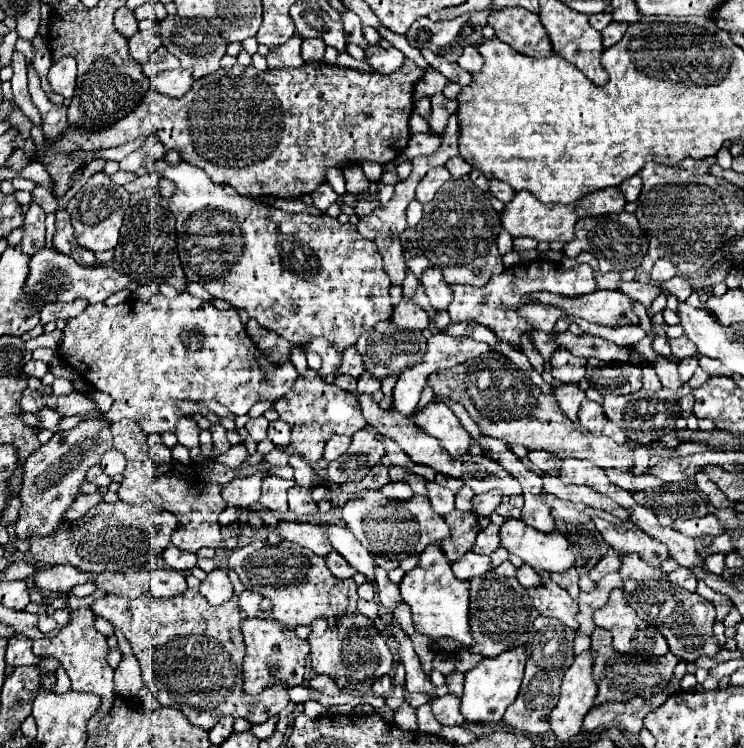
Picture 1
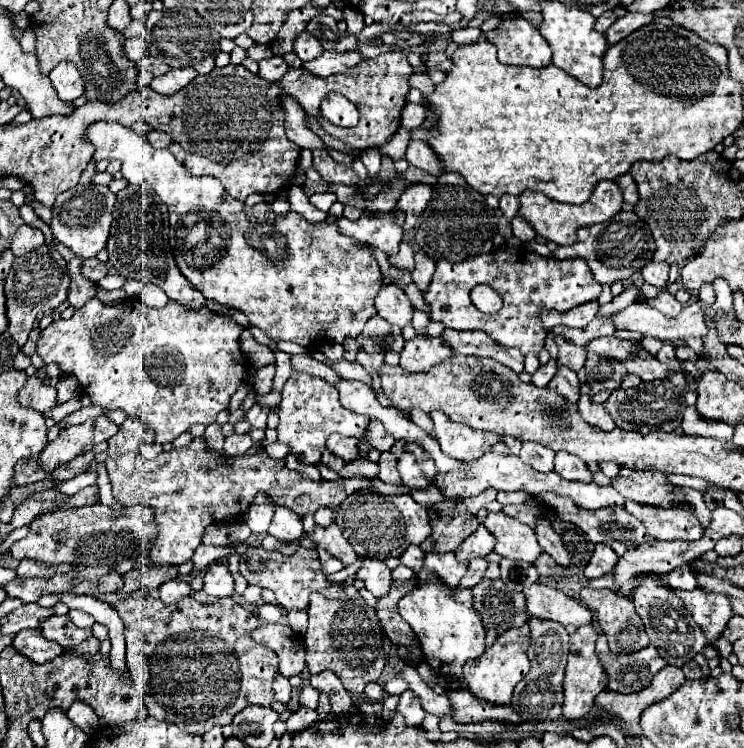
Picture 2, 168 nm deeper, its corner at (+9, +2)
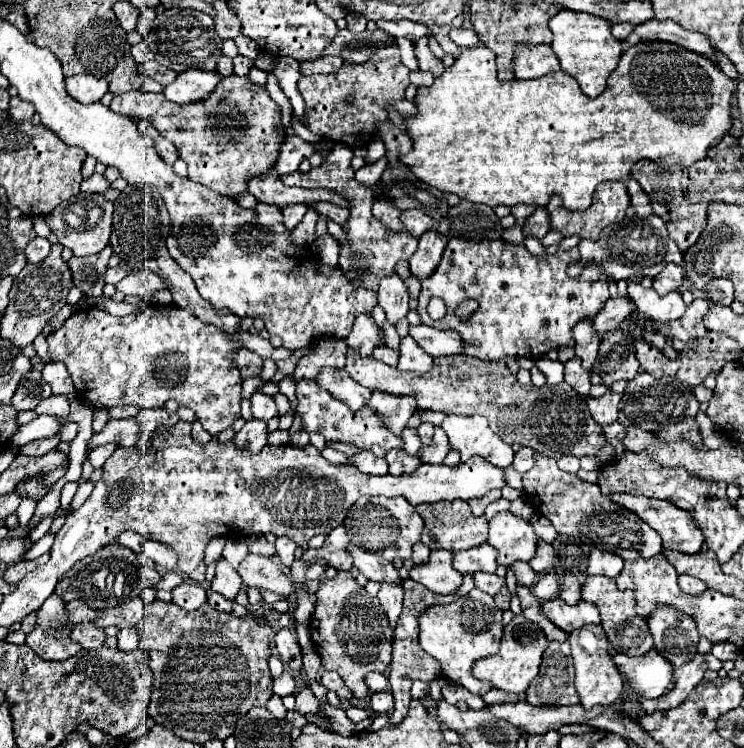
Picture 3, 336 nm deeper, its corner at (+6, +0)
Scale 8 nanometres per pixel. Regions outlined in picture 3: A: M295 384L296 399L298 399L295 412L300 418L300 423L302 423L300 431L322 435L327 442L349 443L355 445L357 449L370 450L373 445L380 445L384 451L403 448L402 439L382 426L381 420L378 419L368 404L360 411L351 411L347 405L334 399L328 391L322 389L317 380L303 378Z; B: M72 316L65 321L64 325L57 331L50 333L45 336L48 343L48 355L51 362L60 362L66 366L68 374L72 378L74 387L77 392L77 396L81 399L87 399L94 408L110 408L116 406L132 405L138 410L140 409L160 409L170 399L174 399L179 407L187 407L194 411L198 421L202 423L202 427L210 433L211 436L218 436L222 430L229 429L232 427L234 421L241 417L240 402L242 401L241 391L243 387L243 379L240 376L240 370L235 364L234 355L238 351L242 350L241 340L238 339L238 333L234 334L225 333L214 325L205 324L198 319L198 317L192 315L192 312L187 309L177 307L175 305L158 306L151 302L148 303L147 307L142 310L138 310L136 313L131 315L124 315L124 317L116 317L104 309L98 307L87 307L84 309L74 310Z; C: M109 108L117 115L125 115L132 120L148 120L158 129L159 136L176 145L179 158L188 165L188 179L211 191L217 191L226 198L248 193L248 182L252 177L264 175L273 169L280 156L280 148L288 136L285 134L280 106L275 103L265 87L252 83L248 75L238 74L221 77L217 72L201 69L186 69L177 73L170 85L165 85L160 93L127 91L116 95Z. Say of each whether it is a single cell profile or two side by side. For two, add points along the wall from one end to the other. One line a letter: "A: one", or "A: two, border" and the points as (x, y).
A: one
B: one
C: two, border (222, 77), (203, 98), (191, 102), (179, 103), (170, 101), (161, 91)

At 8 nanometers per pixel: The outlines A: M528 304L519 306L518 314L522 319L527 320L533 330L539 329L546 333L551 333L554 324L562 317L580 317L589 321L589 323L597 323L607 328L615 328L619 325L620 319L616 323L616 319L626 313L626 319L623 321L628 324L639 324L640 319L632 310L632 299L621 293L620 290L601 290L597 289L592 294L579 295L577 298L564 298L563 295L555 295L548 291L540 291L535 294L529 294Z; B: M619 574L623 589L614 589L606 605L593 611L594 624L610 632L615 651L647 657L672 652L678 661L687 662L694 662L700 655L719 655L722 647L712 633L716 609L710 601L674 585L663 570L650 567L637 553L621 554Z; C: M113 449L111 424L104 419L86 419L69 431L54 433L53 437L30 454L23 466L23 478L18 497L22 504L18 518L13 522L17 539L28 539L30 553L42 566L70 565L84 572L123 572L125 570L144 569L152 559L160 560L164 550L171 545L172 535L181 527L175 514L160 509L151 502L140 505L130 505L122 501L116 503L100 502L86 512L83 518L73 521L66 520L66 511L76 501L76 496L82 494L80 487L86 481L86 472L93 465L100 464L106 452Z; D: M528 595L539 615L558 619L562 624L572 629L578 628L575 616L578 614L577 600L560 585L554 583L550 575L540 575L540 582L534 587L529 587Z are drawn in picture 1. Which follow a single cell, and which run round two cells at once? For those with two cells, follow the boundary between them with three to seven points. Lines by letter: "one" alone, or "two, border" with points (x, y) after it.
A: two, border (529, 302), (556, 306), (566, 316)
B: two, border (623, 589), (626, 601), (642, 619), (650, 623), (665, 638), (670, 651)
C: two, border (67, 520), (48, 536), (32, 536), (28, 539)
D: one

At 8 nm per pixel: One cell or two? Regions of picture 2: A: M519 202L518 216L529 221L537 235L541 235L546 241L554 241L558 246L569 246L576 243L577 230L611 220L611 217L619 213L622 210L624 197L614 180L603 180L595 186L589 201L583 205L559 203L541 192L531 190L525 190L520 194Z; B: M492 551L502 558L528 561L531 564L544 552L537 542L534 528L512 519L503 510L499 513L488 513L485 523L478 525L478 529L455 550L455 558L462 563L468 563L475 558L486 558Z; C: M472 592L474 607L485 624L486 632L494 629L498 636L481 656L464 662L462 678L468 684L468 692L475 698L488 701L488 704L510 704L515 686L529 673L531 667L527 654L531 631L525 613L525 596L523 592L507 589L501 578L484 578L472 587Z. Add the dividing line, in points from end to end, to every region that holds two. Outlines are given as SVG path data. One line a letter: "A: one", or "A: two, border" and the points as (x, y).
A: one
B: two, border (483, 524), (495, 539), (494, 550)
C: two, border (527, 622), (517, 627), (507, 628), (498, 634)

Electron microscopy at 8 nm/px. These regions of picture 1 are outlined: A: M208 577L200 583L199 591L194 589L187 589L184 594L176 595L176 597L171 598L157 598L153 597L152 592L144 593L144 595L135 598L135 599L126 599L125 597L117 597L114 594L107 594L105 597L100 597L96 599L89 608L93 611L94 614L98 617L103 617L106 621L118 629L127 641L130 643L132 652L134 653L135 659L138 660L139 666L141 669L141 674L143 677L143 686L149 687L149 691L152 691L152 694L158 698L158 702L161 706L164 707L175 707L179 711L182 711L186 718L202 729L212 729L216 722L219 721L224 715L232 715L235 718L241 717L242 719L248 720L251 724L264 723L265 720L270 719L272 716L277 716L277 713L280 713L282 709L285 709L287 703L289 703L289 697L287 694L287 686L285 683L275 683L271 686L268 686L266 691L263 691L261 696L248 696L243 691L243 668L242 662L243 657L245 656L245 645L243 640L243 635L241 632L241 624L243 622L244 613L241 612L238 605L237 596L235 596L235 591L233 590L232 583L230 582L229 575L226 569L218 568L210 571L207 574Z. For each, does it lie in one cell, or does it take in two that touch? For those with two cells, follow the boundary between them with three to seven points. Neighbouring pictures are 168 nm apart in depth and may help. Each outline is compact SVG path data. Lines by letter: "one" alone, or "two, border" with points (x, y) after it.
A: two, border (199, 591), (213, 605), (227, 600), (232, 595), (234, 596)

